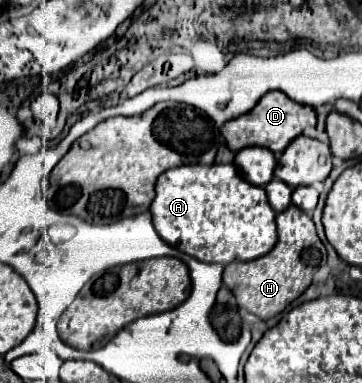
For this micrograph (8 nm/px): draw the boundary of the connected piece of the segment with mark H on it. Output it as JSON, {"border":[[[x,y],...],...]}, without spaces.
{"border":[[[295,205],[277,215],[277,233],[279,241],[267,255],[255,261],[231,263],[223,271],[223,283],[235,295],[237,305],[261,319],[271,319],[279,315],[291,301],[295,301],[311,285],[313,273],[327,257],[325,245],[317,237],[311,217]]]}

